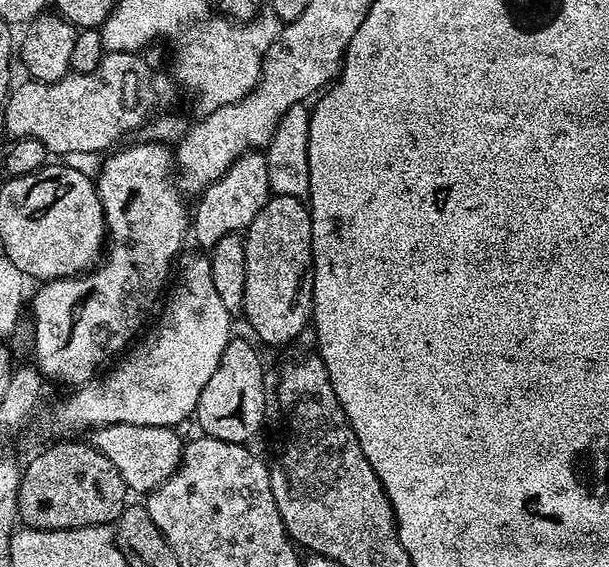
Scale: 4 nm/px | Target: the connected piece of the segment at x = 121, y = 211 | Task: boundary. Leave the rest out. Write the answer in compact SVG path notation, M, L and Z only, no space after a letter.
M144 139L141 145L127 145L123 146L125 149L121 153L113 152L113 157L101 164L95 178L106 226L107 245L102 260L83 275L43 282L40 290L30 297L32 325L36 328L34 364L49 382L61 381L71 387L82 386L101 372L100 364L103 361L111 362L117 354L129 348L130 342L141 332L140 324L147 319L164 284L165 289L169 284L174 262L185 248L184 236L187 238L190 233L189 206L188 209L184 206L177 182L172 182L173 150L167 144L151 139Z

